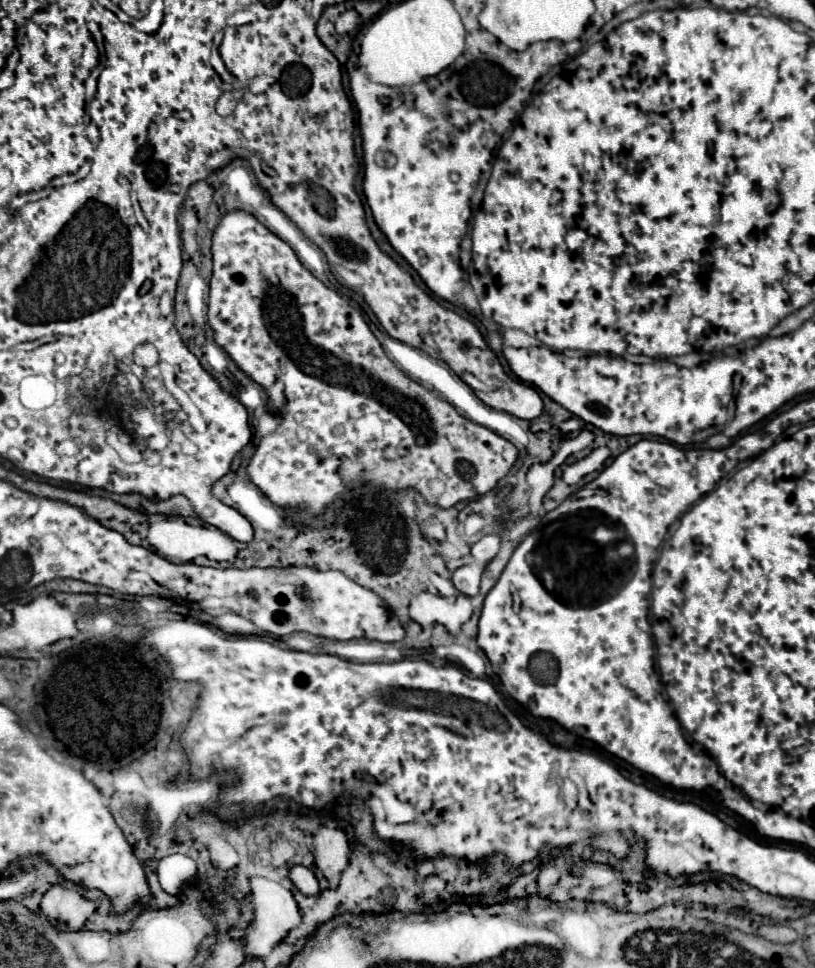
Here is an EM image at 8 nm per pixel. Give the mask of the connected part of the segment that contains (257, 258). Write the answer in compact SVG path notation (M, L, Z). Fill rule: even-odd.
M230 210L220 218L212 234L212 262L208 324L214 330L214 340L262 388L270 388L276 378L286 386L282 422L274 434L260 440L246 466L252 484L276 506L300 508L320 518L328 504L346 492L340 466L364 464L364 482L390 490L412 488L428 504L450 508L460 500L472 500L494 490L498 480L514 466L518 448L510 440L466 420L450 402L434 398L422 384L396 368L368 328L362 312L308 272L294 250L260 224L256 216L244 210ZM432 478L446 484L442 496L430 494L428 482Z

